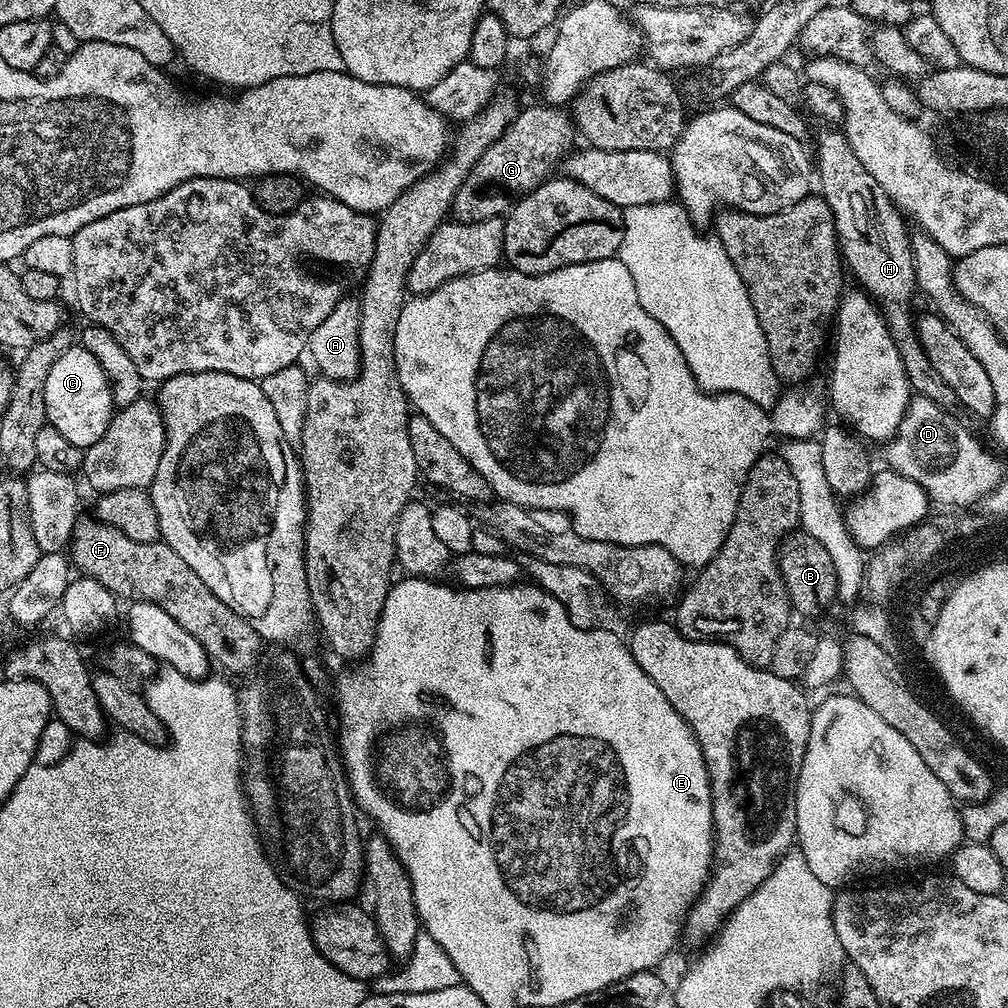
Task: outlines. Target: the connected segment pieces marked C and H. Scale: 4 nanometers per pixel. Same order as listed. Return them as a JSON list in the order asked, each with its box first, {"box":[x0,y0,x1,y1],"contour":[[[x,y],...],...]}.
[{"box":[46,346,114,449],"contour":[[[73,346],[67,348],[54,366],[50,366],[50,375],[46,378],[46,414],[47,423],[59,430],[74,446],[85,449],[94,446],[102,434],[106,434],[106,426],[110,426],[114,415],[114,405],[106,374],[102,374],[102,366],[98,366],[94,354],[90,350]]]},{"box":[814,129,957,409],"contour":[[[825,129],[816,136],[814,168],[818,188],[820,184],[819,195],[833,214],[841,259],[847,271],[851,271],[860,282],[858,284],[881,306],[880,311],[896,341],[911,391],[917,396],[930,398],[930,402],[938,402],[938,406],[951,409],[957,403],[955,394],[930,364],[907,305],[916,294],[916,264],[907,221],[854,154],[843,131]]]}]

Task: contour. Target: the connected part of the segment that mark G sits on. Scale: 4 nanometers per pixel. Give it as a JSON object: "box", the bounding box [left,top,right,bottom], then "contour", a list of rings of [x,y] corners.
{"box":[451,102,577,225],"contour":[[[543,102],[521,107],[512,125],[484,151],[470,174],[466,174],[462,186],[458,186],[458,194],[452,199],[451,219],[463,225],[503,217],[520,197],[543,184],[555,173],[552,172],[555,168],[557,171],[566,154],[573,151],[575,140],[577,128],[563,107]]]}

